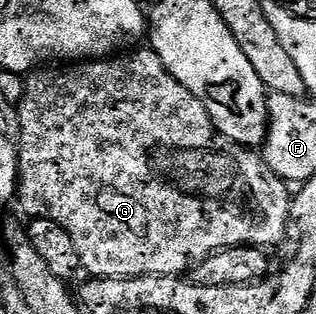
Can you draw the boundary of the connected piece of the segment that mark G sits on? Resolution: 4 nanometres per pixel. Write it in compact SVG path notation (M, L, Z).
M135 50L130 54L119 54L114 58L100 58L90 62L75 62L70 66L47 66L42 70L30 73L26 77L26 92L23 93L23 99L17 105L17 111L19 111L19 120L17 116L17 143L19 145L19 190L17 193L17 204L23 207L23 212L27 215L27 218L57 222L69 234L69 238L73 238L73 246L77 248L82 271L84 273L87 271L86 275L88 277L102 278L104 280L133 280L136 276L179 276L186 273L188 269L198 264L199 261L212 256L214 252L220 252L222 248L262 248L271 250L274 244L284 243L291 219L292 193L290 191L287 192L288 185L267 167L258 151L248 150L242 146L232 146L222 138L217 139L215 127L211 124L211 117L208 116L205 106L201 106L201 102L197 102L197 98L193 98L193 94L189 94L189 90L185 90L185 86L181 86L181 82L177 82L168 74L155 52L150 50L139 51Z

